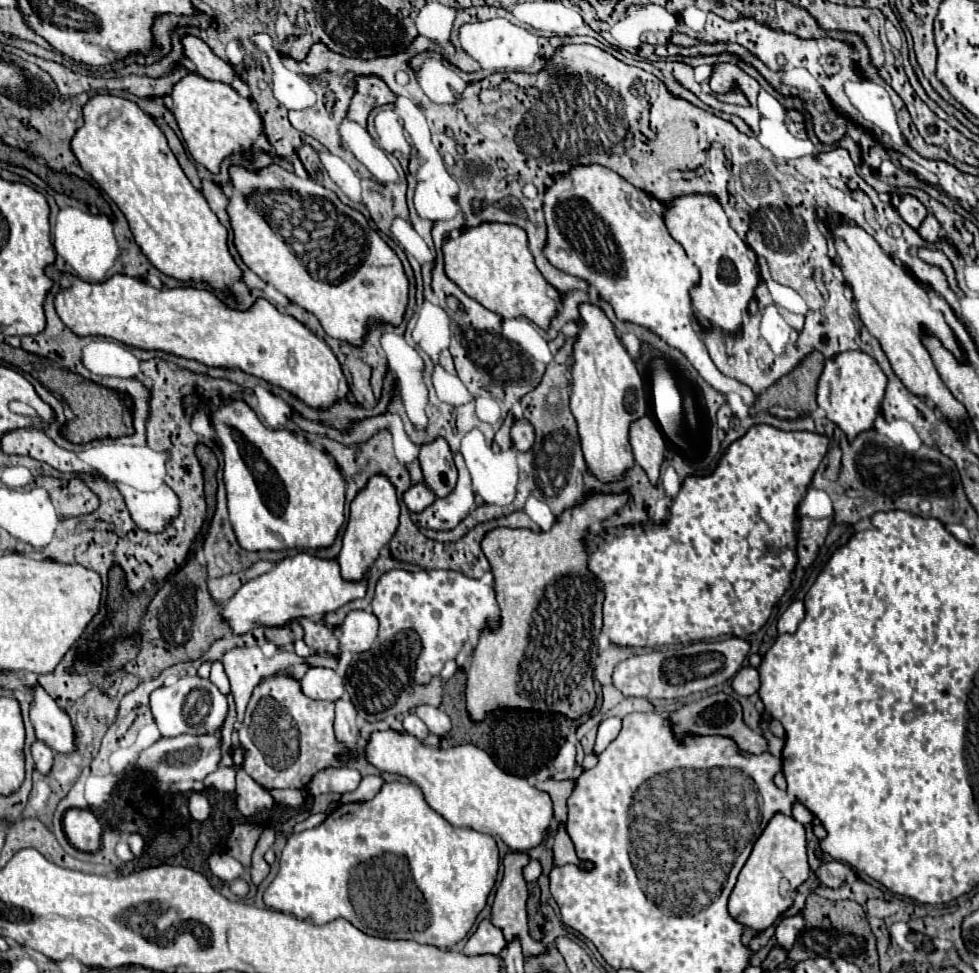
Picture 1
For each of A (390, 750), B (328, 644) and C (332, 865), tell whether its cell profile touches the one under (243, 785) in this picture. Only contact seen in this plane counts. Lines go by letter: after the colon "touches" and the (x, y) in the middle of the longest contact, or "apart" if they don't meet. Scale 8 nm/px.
A: apart
B: apart
C: apart

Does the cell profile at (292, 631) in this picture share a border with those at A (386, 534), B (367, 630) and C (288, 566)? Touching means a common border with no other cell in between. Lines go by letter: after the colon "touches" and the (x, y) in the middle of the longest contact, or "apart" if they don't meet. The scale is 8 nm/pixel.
A: apart
B: apart
C: touches (283, 626)

